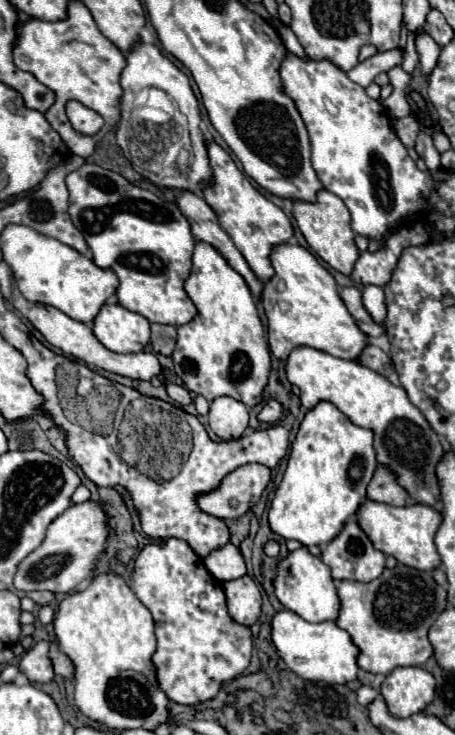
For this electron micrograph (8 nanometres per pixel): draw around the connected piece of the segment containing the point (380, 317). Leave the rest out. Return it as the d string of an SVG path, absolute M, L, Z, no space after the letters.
M363 286L363 306L373 318L373 322L383 324L387 318L387 304L385 304L385 292L381 286Z

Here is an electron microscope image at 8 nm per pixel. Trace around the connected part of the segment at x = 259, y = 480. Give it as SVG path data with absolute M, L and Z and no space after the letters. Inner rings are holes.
M263 464L239 466L215 490L197 494L197 506L217 518L239 518L261 498L269 478L271 470Z

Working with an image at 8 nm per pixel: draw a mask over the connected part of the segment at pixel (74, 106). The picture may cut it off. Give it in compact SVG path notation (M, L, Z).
M75 100L67 102L67 116L69 116L73 128L81 134L97 134L103 126L103 118L97 112L85 108L83 104L79 104Z

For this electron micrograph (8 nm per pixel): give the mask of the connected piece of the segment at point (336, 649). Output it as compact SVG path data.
M281 610L273 616L271 640L287 668L299 678L327 684L347 684L357 680L359 666L355 664L355 656L359 650L351 644L351 636L347 636L347 632L343 632L335 622L311 624L291 610Z

